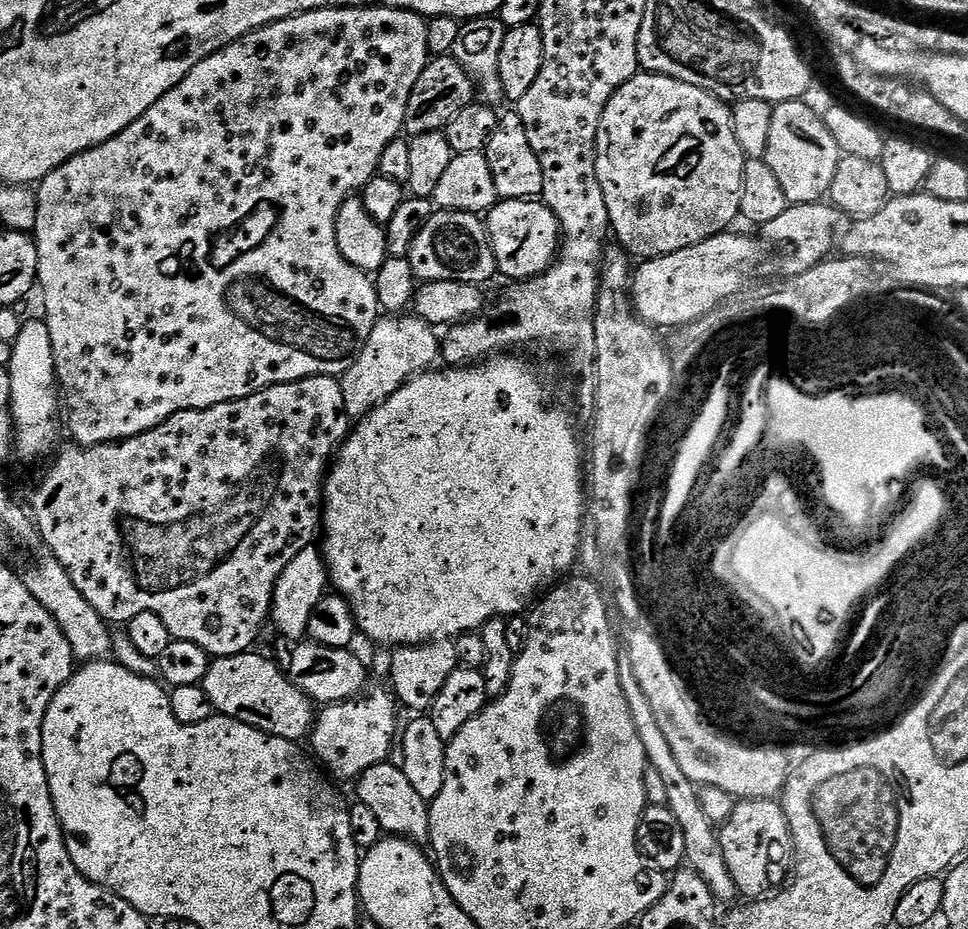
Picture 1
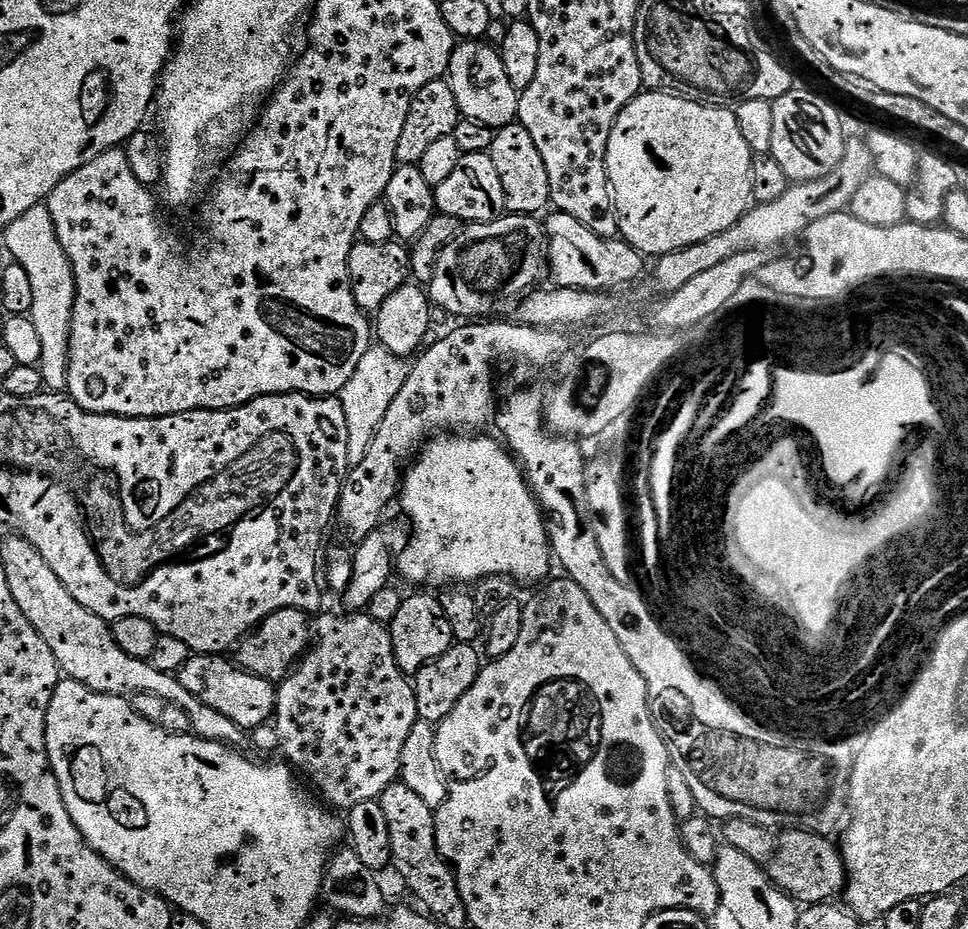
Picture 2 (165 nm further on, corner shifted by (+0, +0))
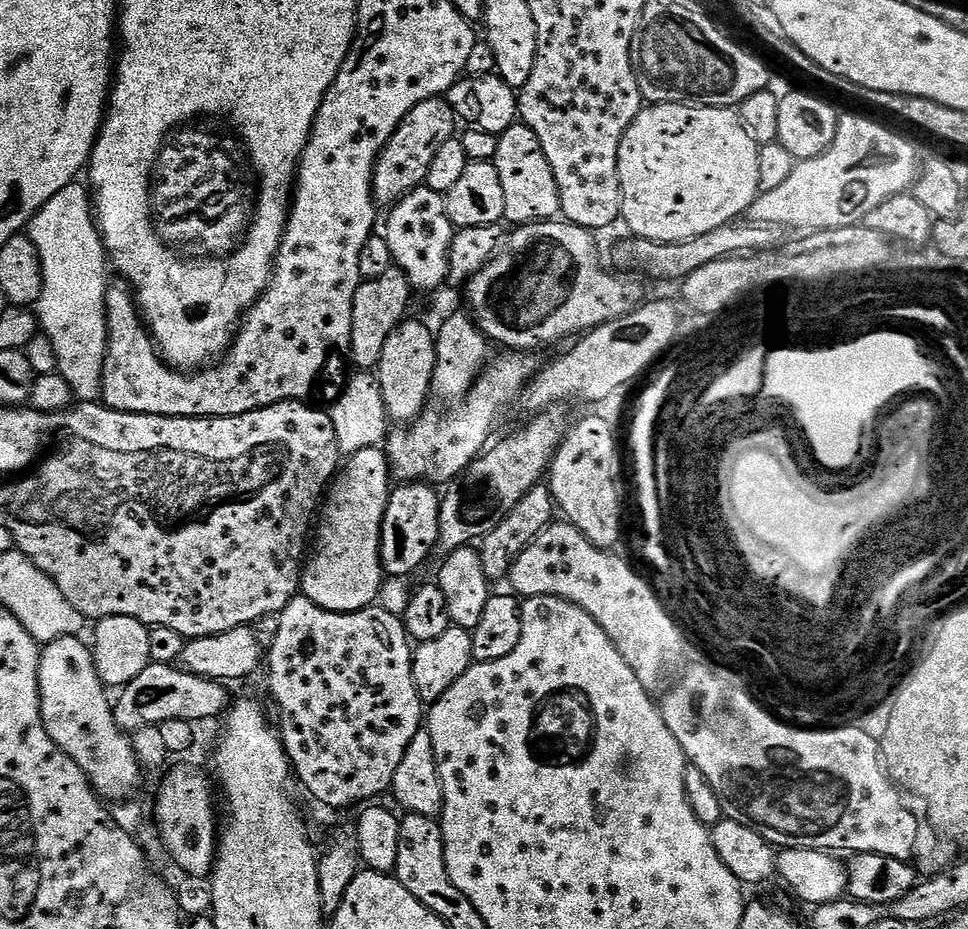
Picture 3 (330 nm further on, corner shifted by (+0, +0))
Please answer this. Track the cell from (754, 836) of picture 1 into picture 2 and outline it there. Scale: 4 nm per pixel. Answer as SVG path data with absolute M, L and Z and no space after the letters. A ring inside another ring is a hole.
M784 830L774 844L772 859L766 865L770 879L801 905L823 904L845 891L846 873L839 847L827 836L813 832Z

